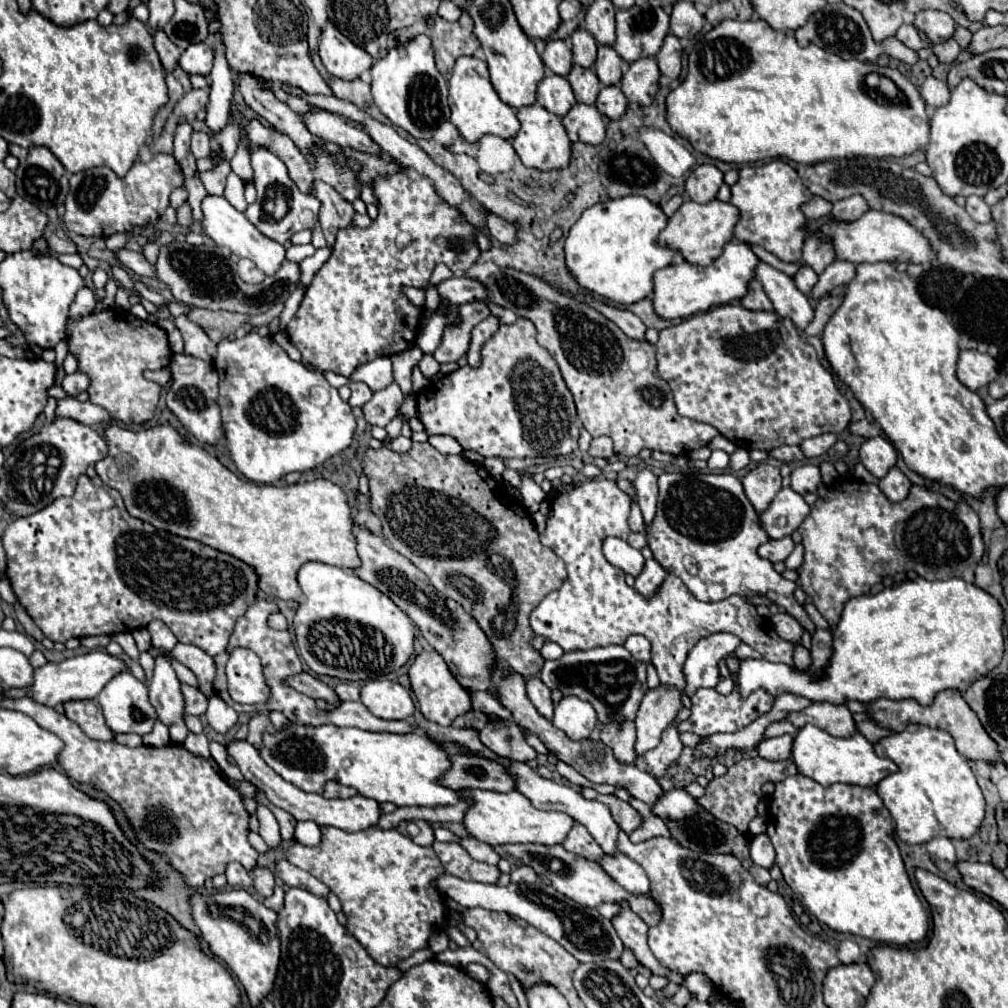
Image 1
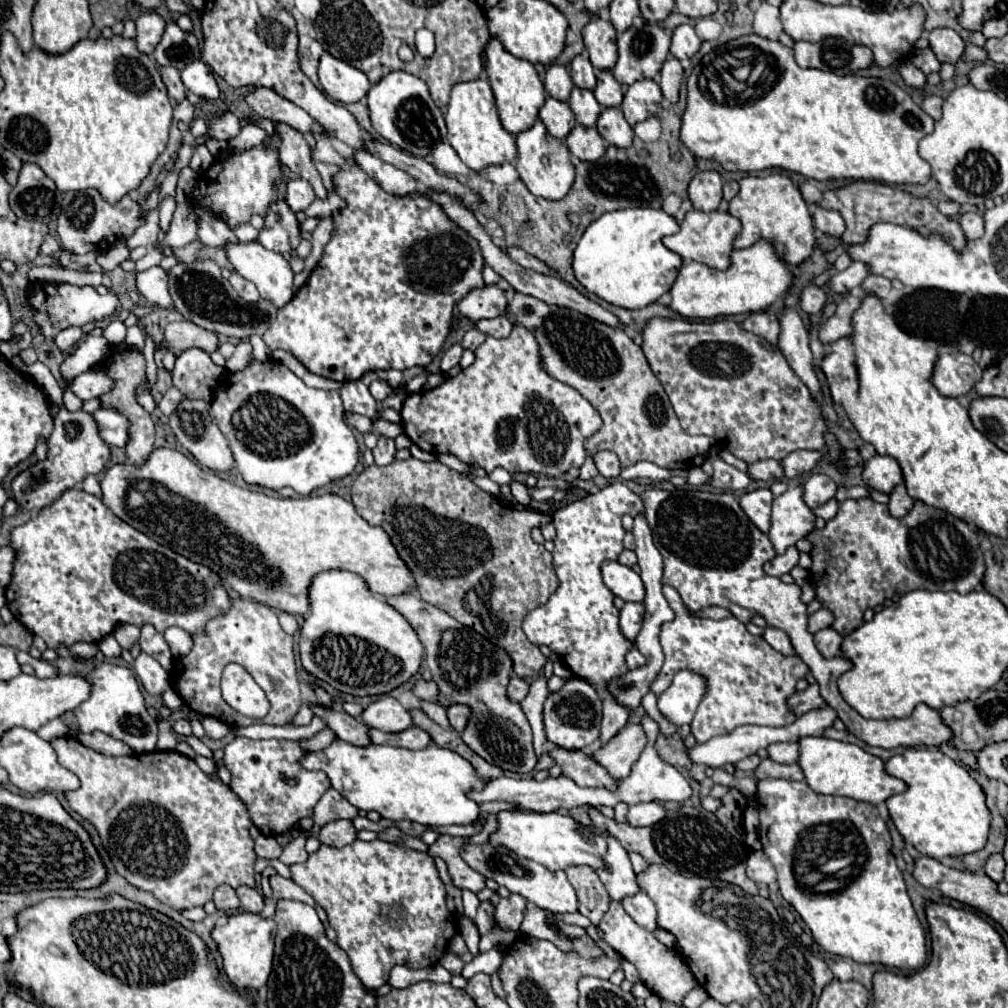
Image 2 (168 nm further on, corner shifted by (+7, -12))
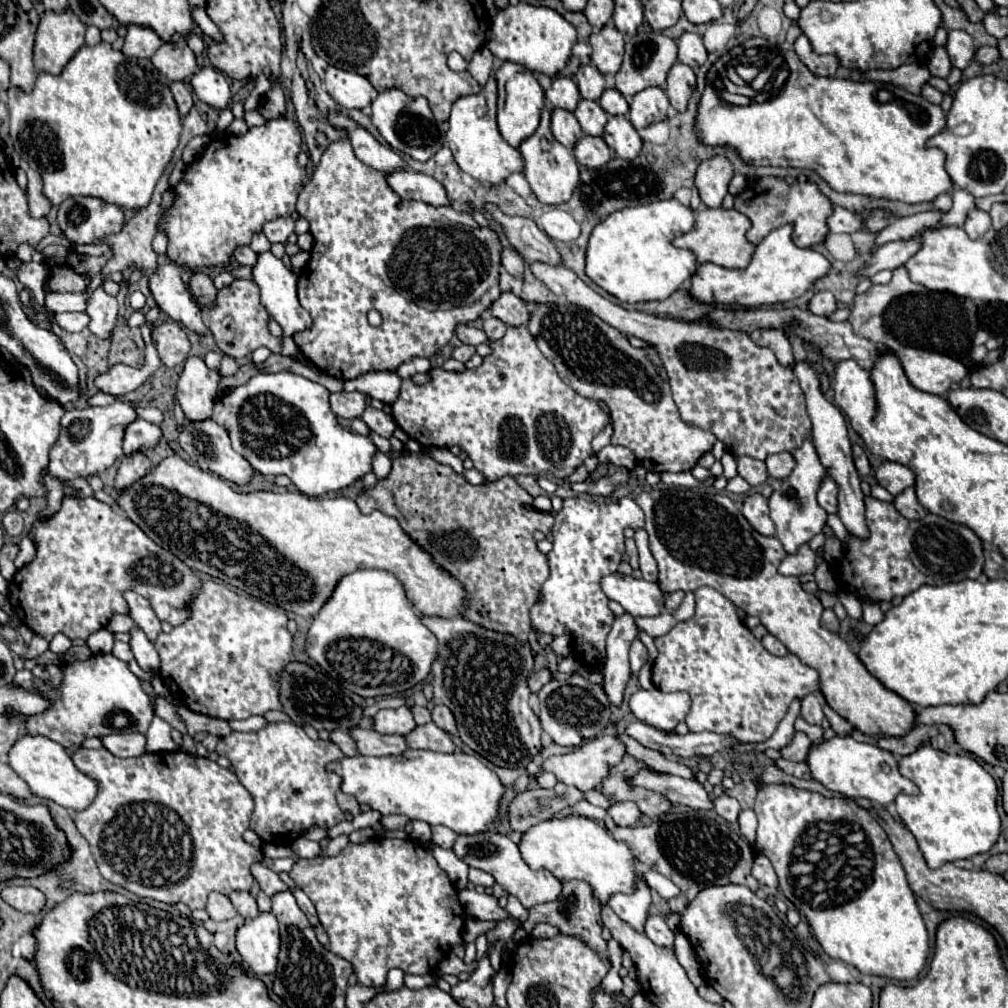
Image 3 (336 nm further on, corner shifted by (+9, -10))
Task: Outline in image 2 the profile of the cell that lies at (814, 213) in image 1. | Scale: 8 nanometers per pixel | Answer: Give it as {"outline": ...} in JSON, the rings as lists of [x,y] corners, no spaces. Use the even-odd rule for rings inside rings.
{"outline":[[[816,207],[816,211],[814,211],[814,227],[820,233],[828,233],[832,237],[842,237],[842,233],[846,231],[846,223],[844,223],[842,215],[838,211],[824,209],[824,207]]]}

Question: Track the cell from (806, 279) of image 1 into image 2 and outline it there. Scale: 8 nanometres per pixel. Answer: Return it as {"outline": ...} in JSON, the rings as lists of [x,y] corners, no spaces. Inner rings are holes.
{"outline":[[[808,285],[804,291],[802,291],[802,297],[800,297],[800,305],[802,305],[802,311],[810,313],[810,315],[816,315],[822,311],[822,307],[826,305],[828,301],[828,295],[816,287],[816,285]]]}

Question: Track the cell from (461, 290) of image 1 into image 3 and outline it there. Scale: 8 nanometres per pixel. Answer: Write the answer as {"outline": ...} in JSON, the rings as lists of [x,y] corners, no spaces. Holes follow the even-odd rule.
{"outline":[[[510,291],[502,293],[502,295],[490,305],[488,311],[490,311],[492,317],[504,321],[506,325],[514,325],[514,327],[526,325],[528,317],[530,317],[530,311],[526,309],[526,303],[524,303],[520,297],[516,297],[514,293],[510,293]]]}

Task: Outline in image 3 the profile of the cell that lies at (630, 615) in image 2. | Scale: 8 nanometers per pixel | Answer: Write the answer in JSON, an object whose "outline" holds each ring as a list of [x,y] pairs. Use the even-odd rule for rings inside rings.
{"outline":[[[622,613],[614,619],[606,641],[606,663],[604,663],[604,691],[612,707],[620,707],[624,689],[630,679],[628,649],[638,637],[638,627],[630,613]]]}

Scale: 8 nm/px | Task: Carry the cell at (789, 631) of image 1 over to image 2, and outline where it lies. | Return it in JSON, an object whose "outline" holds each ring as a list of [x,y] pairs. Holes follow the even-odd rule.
{"outline":[[[766,627],[766,633],[764,633],[764,639],[776,649],[780,651],[782,655],[794,655],[794,649],[792,649],[792,643],[788,639],[788,635],[780,629],[774,629],[774,627]]]}

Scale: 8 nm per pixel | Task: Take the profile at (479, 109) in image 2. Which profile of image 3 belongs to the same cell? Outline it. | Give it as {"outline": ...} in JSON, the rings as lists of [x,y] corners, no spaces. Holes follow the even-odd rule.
{"outline":[[[490,75],[488,83],[480,93],[470,97],[460,97],[452,105],[452,115],[448,119],[450,129],[446,133],[448,145],[460,169],[470,173],[476,181],[502,183],[510,173],[522,171],[522,155],[516,147],[508,145],[496,125],[496,79]]]}

